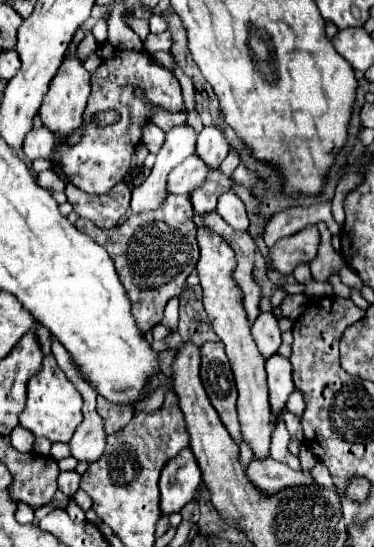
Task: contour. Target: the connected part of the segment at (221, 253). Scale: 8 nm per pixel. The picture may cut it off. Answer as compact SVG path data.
M197 233L197 243L201 249L201 257L197 261L197 273L203 287L203 305L207 311L207 317L219 335L219 339L225 345L227 357L231 361L231 369L235 375L235 385L239 391L237 399L237 413L241 423L243 441L251 447L253 455L257 459L271 457L269 445L271 445L271 403L267 397L267 375L265 375L265 357L259 353L253 337L251 327L247 323L247 313L243 309L243 303L239 303L239 287L231 279L231 271L235 269L235 255L233 249L223 241L217 233Z

